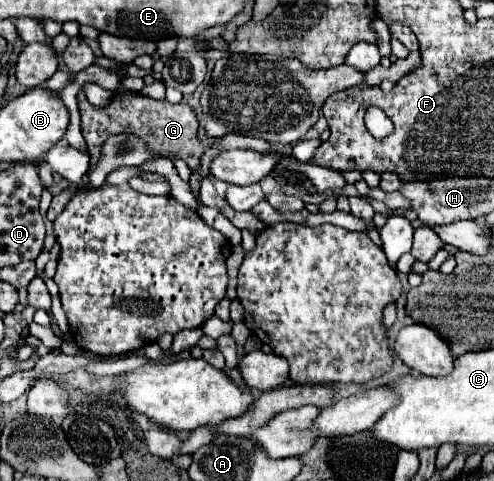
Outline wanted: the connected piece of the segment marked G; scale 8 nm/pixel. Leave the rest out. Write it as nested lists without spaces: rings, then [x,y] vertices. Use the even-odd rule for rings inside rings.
[[[80,92],[78,106],[82,112],[82,134],[88,140],[90,148],[94,148],[94,144],[100,148],[100,144],[104,144],[104,140],[110,134],[126,132],[130,128],[130,132],[144,138],[149,148],[158,156],[168,156],[168,158],[180,156],[192,172],[200,168],[200,160],[202,160],[202,154],[206,152],[206,144],[198,140],[198,120],[196,120],[196,114],[190,110],[190,106],[182,102],[180,104],[170,104],[166,100],[158,102],[134,92],[116,92],[110,104],[104,108],[92,106],[84,96],[84,92]]]

